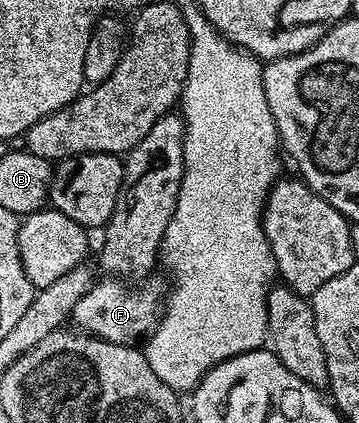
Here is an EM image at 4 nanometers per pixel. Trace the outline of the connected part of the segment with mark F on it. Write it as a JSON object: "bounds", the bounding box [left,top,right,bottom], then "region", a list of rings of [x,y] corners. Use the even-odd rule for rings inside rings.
{"bounds":[71,280,159,343],"region":[[[121,280],[98,281],[88,294],[75,304],[71,322],[78,331],[92,334],[108,342],[136,343],[137,337],[148,335],[159,321],[157,298],[149,290],[132,290],[132,285]],[[77,325],[77,326],[76,326]]]}

